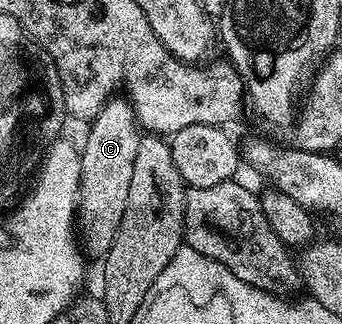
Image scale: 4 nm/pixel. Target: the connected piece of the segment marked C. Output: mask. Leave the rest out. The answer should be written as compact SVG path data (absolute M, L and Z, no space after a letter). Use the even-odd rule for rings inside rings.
M114 96L108 103L101 108L100 113L96 117L92 118L91 124L93 125L89 129L89 134L85 137L85 149L80 150L81 155L81 200L79 202L79 225L80 225L80 240L83 242L83 249L90 258L97 257L97 259L104 258L105 254L109 252L111 243L115 243L115 235L119 231L119 223L123 223L123 211L127 207L127 190L131 188L131 171L135 171L135 155L139 151L139 143L143 136L142 130L139 128L134 116L133 116L133 104L124 96Z

